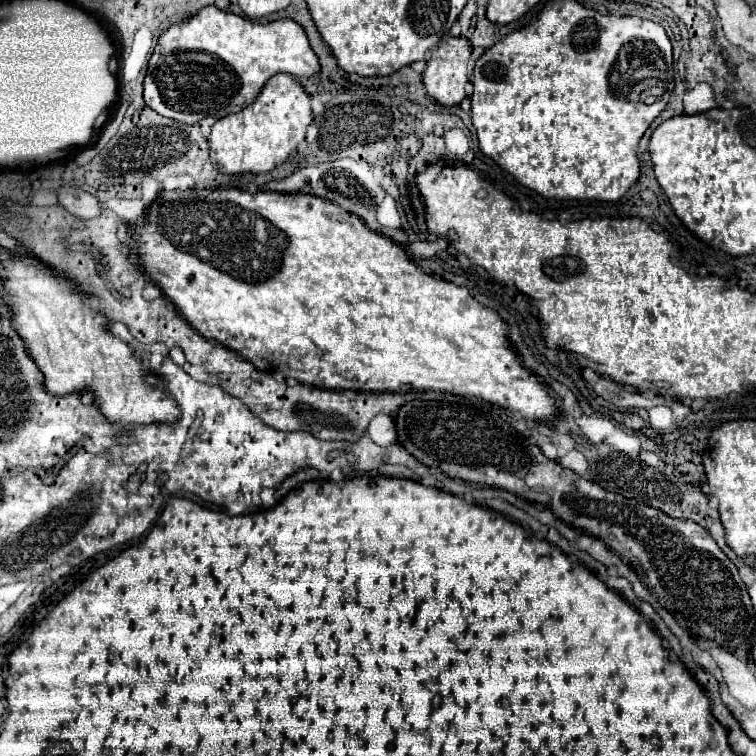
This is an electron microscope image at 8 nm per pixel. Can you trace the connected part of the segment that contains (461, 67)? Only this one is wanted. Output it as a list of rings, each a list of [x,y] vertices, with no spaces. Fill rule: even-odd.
[[[465,36],[445,38],[423,70],[423,84],[427,92],[443,106],[461,104],[465,98],[465,84],[469,82],[469,64],[469,40]]]

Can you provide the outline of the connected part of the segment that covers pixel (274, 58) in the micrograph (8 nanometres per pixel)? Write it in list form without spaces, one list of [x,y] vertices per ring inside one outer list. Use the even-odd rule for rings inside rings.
[[[205,6],[197,14],[171,24],[159,36],[159,42],[149,58],[143,96],[145,104],[157,114],[183,124],[195,124],[207,116],[223,118],[227,114],[239,112],[245,104],[251,104],[257,98],[265,80],[269,80],[277,72],[289,72],[295,78],[313,76],[319,72],[319,60],[309,46],[305,30],[297,22],[289,18],[259,22],[227,10],[219,10],[217,6]]]

